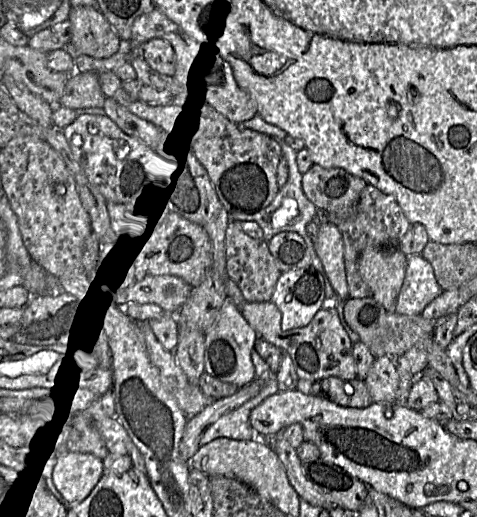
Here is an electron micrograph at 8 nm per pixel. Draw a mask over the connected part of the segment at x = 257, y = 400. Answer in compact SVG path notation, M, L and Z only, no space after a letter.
M270 377L259 394L240 407L222 415L204 433L200 446L206 445L217 438L230 438L238 441L253 441L258 435L250 424L251 411L267 397L278 393L279 387L275 377Z

